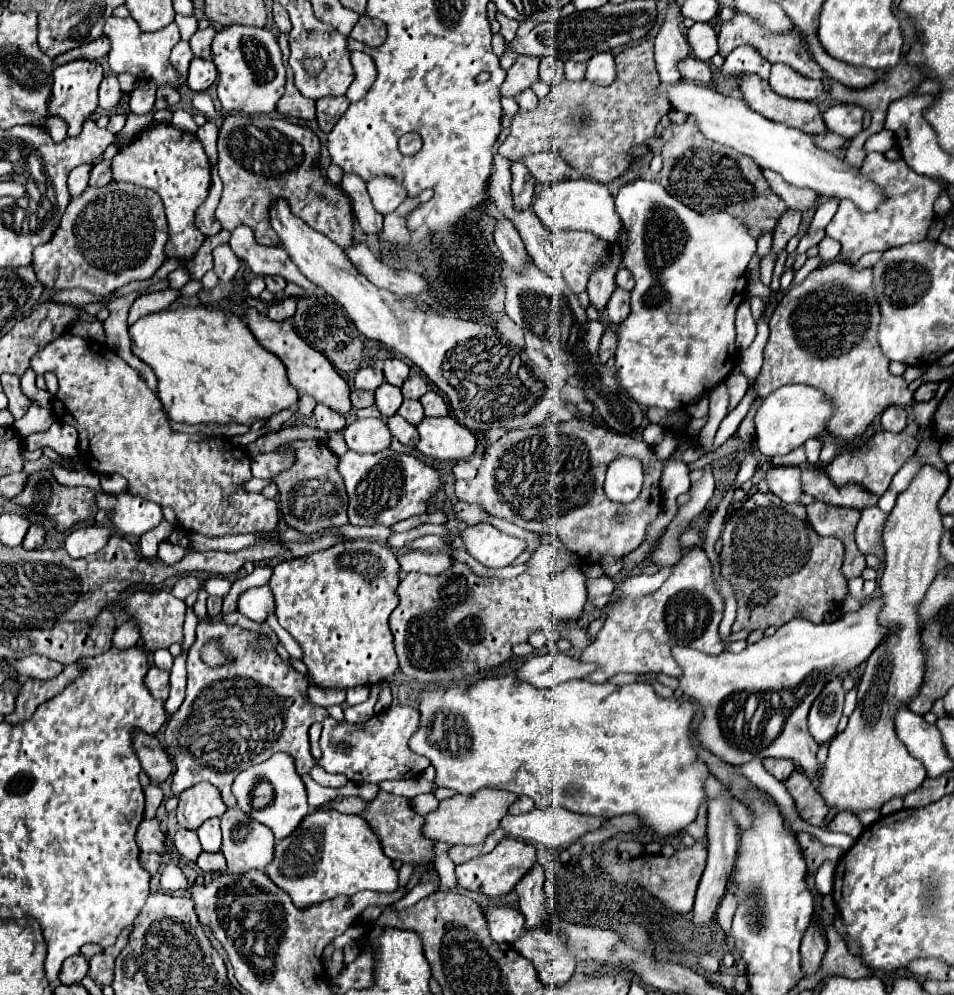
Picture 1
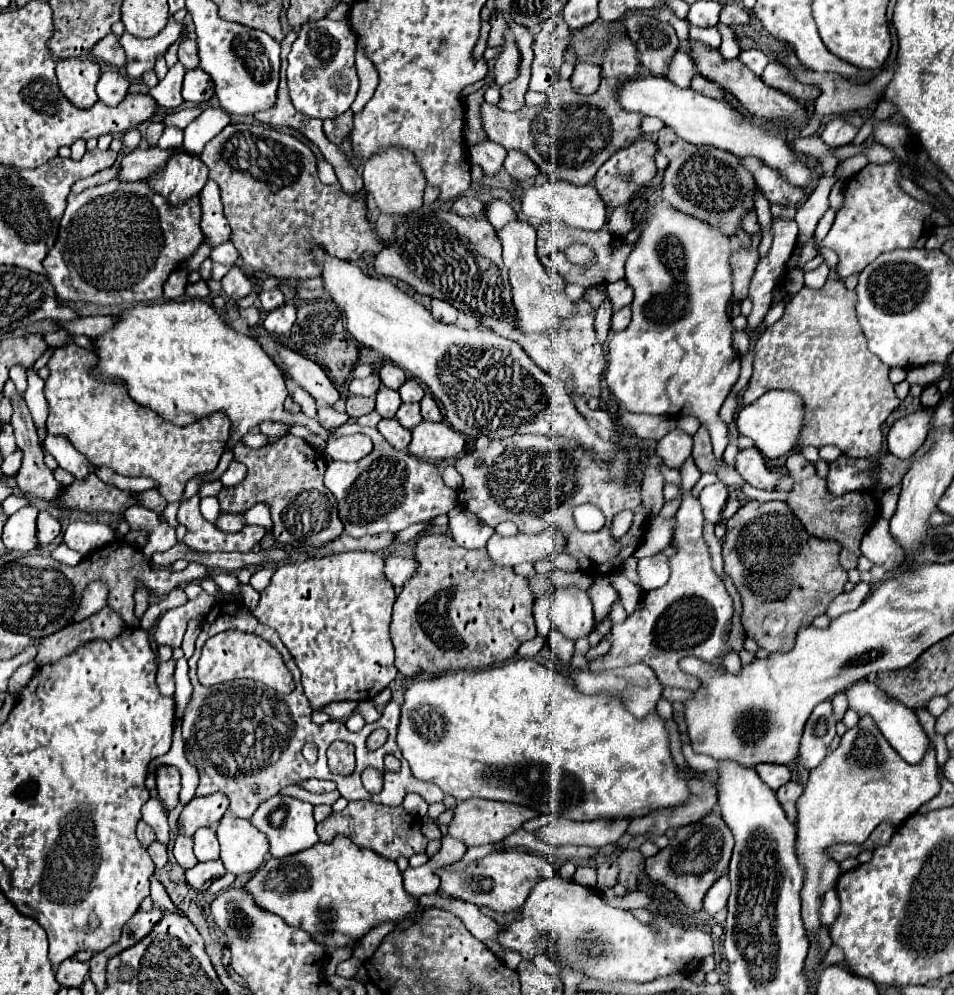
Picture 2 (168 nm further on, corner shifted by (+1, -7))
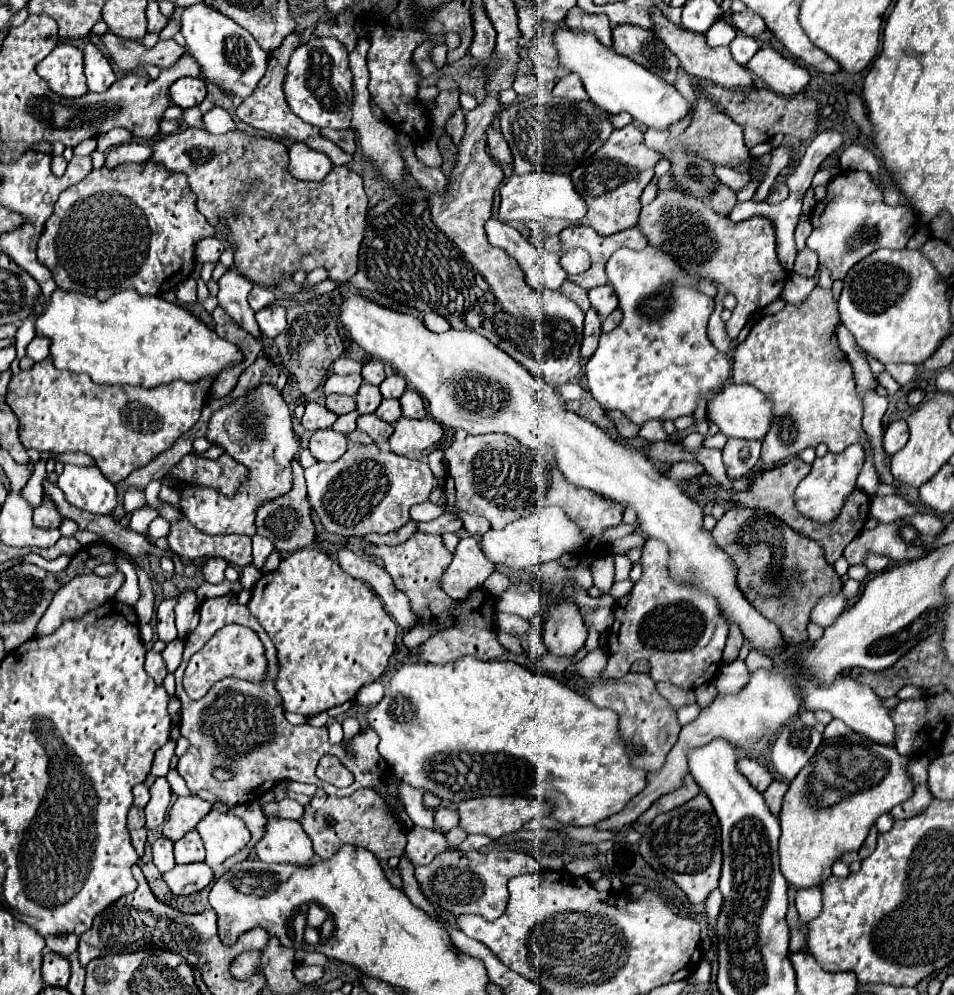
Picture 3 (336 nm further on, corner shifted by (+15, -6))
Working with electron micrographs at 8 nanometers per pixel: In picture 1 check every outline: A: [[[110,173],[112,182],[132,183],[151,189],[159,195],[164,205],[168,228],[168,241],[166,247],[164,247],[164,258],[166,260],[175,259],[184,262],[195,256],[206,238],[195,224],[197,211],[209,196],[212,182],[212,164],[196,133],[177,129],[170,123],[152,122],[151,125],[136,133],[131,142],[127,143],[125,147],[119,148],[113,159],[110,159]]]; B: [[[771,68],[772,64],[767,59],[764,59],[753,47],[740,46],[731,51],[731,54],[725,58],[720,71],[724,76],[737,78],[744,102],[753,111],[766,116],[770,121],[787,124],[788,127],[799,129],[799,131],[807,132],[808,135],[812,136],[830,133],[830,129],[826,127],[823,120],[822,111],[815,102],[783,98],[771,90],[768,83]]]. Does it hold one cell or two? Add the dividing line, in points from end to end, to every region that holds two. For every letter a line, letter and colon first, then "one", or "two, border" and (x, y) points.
A: one
B: two, border (737, 78), (755, 75), (767, 80)

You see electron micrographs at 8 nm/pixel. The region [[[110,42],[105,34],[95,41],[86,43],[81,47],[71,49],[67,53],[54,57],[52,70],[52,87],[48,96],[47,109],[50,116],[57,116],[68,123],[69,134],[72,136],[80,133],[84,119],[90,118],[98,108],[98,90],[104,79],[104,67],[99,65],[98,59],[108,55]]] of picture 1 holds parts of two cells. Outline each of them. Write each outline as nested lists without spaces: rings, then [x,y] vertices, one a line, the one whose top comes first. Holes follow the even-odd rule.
[[[104,34],[103,36],[99,36],[98,39],[95,39],[95,41],[91,41],[90,43],[86,43],[86,45],[71,49],[71,51],[67,51],[67,53],[62,53],[54,57],[52,61],[54,62],[54,67],[66,65],[66,63],[70,63],[70,61],[80,59],[98,61],[98,59],[108,55],[109,50],[110,42],[108,42]]]
[[[86,59],[74,60],[66,65],[53,67],[52,87],[50,96],[48,96],[47,109],[50,116],[57,116],[68,123],[70,135],[78,135],[84,119],[90,118],[98,108],[98,90],[104,74],[104,67],[97,61]]]

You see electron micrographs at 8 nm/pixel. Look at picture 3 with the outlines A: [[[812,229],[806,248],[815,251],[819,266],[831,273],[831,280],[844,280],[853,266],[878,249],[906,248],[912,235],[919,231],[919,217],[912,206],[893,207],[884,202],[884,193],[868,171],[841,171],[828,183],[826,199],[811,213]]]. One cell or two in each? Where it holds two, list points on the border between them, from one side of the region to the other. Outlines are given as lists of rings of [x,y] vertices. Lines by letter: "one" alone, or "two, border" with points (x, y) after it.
A: one

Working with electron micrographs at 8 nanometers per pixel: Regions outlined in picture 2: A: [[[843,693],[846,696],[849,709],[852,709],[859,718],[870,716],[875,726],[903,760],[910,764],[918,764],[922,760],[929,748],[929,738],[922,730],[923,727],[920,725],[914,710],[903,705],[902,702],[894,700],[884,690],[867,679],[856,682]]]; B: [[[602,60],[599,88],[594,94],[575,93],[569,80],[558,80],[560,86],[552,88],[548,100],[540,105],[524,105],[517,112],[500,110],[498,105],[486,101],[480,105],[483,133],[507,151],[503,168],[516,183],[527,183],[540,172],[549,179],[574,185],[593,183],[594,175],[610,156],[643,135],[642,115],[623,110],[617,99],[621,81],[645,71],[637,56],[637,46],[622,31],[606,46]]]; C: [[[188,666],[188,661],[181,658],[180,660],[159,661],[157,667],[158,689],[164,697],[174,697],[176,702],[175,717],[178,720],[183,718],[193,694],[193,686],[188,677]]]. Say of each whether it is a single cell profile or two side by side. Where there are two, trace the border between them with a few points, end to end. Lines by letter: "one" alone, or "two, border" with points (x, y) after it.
A: one
B: two, border (506, 150), (512, 148), (520, 150), (541, 171)
C: two, border (177, 660), (174, 671), (174, 696)

